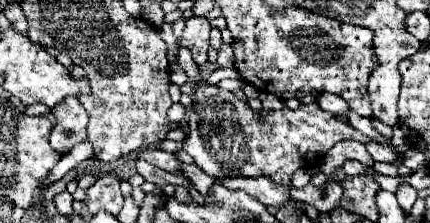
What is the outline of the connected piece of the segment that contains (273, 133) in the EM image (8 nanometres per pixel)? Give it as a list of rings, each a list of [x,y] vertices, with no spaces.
[[[200,83],[194,91],[194,103],[186,113],[188,117],[188,135],[184,139],[184,151],[194,159],[194,163],[208,173],[214,179],[226,179],[226,177],[270,177],[278,185],[290,185],[292,175],[302,169],[310,167],[316,159],[318,163],[322,157],[342,139],[356,139],[366,143],[368,137],[364,137],[358,129],[354,129],[348,121],[336,119],[332,113],[320,109],[318,103],[300,105],[300,109],[278,109],[278,111],[256,111],[250,109],[246,101],[238,99],[230,91],[220,91],[218,87],[210,87],[206,83]]]

